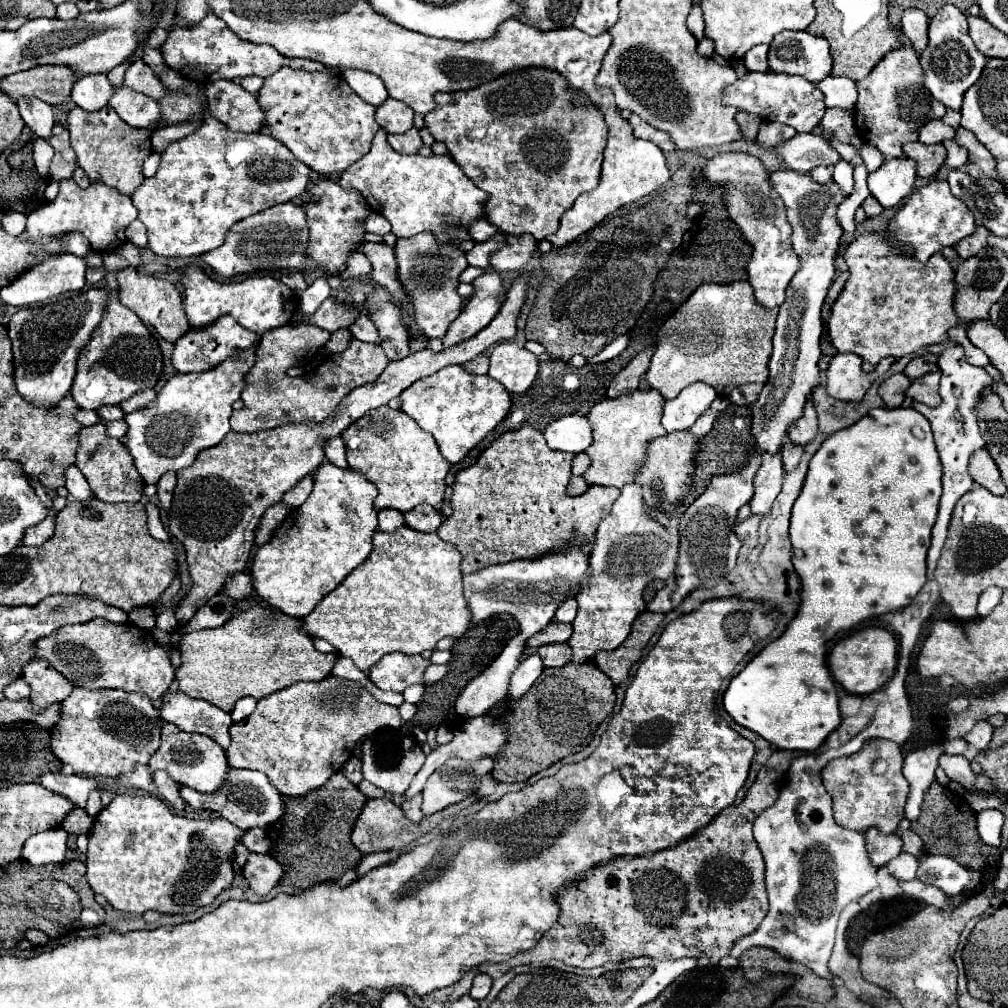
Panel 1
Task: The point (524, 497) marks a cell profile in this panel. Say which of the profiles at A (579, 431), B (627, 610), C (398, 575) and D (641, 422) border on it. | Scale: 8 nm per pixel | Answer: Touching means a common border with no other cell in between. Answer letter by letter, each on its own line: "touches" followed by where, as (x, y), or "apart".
A: touches (546, 442)
B: touches (605, 516)
C: touches (455, 546)
D: touches (605, 485)

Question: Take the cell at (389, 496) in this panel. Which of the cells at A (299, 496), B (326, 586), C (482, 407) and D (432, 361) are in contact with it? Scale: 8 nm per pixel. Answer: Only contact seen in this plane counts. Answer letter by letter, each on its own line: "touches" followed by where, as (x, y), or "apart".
A: apart
B: touches (367, 480)
C: touches (427, 432)
D: touches (362, 416)

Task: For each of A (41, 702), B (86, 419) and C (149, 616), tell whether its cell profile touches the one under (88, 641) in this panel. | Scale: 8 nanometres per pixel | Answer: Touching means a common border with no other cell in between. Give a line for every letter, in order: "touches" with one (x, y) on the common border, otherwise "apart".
A: touches (56, 670)
B: apart
C: touches (138, 627)

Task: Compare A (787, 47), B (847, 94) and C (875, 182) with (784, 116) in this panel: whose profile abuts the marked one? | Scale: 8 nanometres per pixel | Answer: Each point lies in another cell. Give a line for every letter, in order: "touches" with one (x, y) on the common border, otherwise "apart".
A: touches (793, 74)
B: touches (823, 95)
C: apart

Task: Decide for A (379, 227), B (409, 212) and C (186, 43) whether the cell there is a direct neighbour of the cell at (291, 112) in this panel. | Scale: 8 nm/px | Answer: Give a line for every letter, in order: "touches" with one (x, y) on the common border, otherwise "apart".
A: apart
B: touches (362, 156)
C: touches (273, 73)

